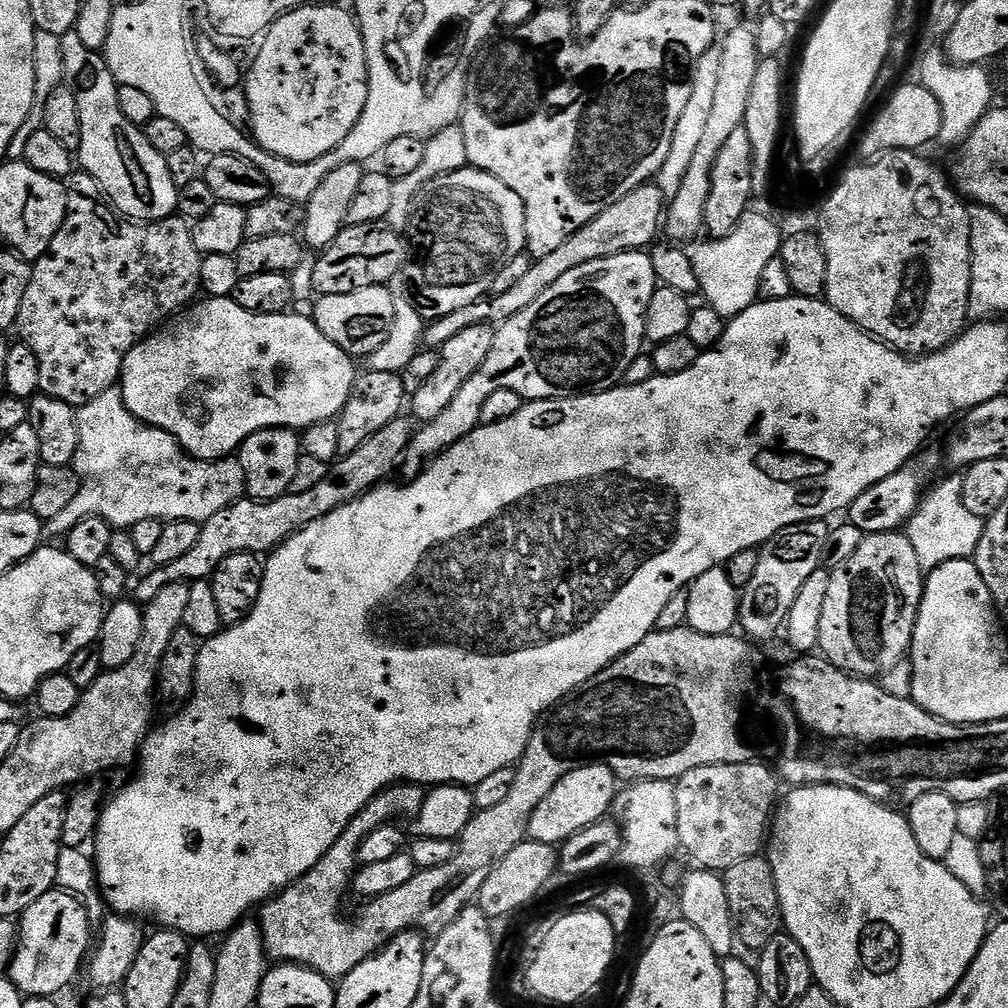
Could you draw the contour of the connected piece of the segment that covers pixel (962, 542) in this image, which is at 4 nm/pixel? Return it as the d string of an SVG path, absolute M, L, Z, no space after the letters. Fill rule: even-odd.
M956 475L927 489L926 495L916 506L915 514L908 519L906 535L910 546L914 546L914 554L918 554L920 568L929 572L951 560L967 560L975 557L976 547L984 533L984 526L985 521L981 517L966 510L966 502L962 502L962 479Z

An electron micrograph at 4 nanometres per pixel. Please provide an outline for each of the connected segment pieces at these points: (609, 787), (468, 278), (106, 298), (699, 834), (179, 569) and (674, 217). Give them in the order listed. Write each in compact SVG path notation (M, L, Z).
M589 762L575 768L573 772L567 772L554 786L554 790L550 790L546 798L542 798L538 810L534 810L530 818L528 836L543 844L560 846L583 828L601 823L607 817L604 815L607 814L612 799L617 799L616 784L618 785L616 773L603 762Z
M471 166L433 180L420 193L406 233L406 244L411 252L406 273L416 291L416 307L425 317L435 318L454 314L454 310L462 310L462 306L485 299L492 292L492 283L498 270L502 270L508 260L521 255L527 243L524 203L518 194L514 194L514 190L510 190L510 186L506 186L506 182Z
M88 196L71 197L68 217L48 253L31 265L32 277L16 319L19 339L38 358L40 392L73 406L89 404L98 394L117 387L126 354L153 329L191 305L201 291L202 253L194 246L187 219L173 214L159 222L137 222L121 218L104 204Z
M749 762L747 764L715 764L714 766L698 766L694 770L690 770L686 774L682 774L680 779L675 781L678 820L676 826L679 847L688 851L694 859L697 860L699 867L704 870L726 870L730 866L734 866L738 862L742 862L746 858L757 855L765 847L766 837L770 832L770 821L774 816L774 809L778 804L778 796L776 800L776 784L778 785L778 776L771 767L768 768L764 764L756 764L757 762Z
M404 418L394 419L386 426L382 426L378 434L362 442L358 450L341 455L310 491L289 491L276 500L241 498L236 503L226 506L226 510L218 510L214 518L200 524L198 543L192 547L190 554L178 558L178 562L153 567L151 569L153 572L149 576L142 577L137 584L135 581L135 599L147 602L153 600L163 588L171 584L179 584L181 581L207 580L216 571L222 558L230 554L271 553L293 534L310 526L310 522L330 514L335 508L341 508L343 504L348 504L351 500L364 495L365 492L371 492L373 488L383 485L391 477L388 475L391 474L392 467L399 462L400 455L409 451L413 431L413 425L408 425Z
M751 23L740 24L728 32L728 37L719 45L720 65L718 66L718 83L714 89L714 102L706 122L702 138L698 142L698 150L694 150L694 158L690 166L685 168L680 185L674 189L673 198L666 208L666 232L672 240L692 240L704 228L704 211L706 196L712 177L712 167L718 158L720 148L726 144L726 138L734 134L744 123L746 102L750 102L750 89L754 86L754 74L758 70L762 57L756 49L756 30Z

